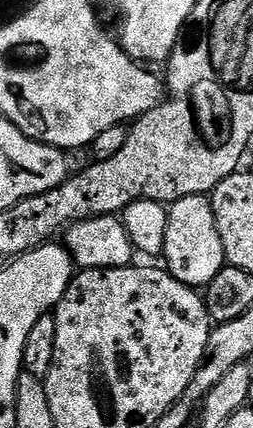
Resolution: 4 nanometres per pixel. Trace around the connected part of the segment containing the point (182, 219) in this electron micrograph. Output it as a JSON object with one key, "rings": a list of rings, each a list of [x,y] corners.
{"rings":[[[193,195],[177,199],[169,204],[168,233],[164,233],[162,255],[165,270],[169,271],[176,281],[195,289],[205,289],[218,273],[227,266],[224,245],[220,245],[220,232],[216,230],[216,217],[209,198],[204,195]]]}

